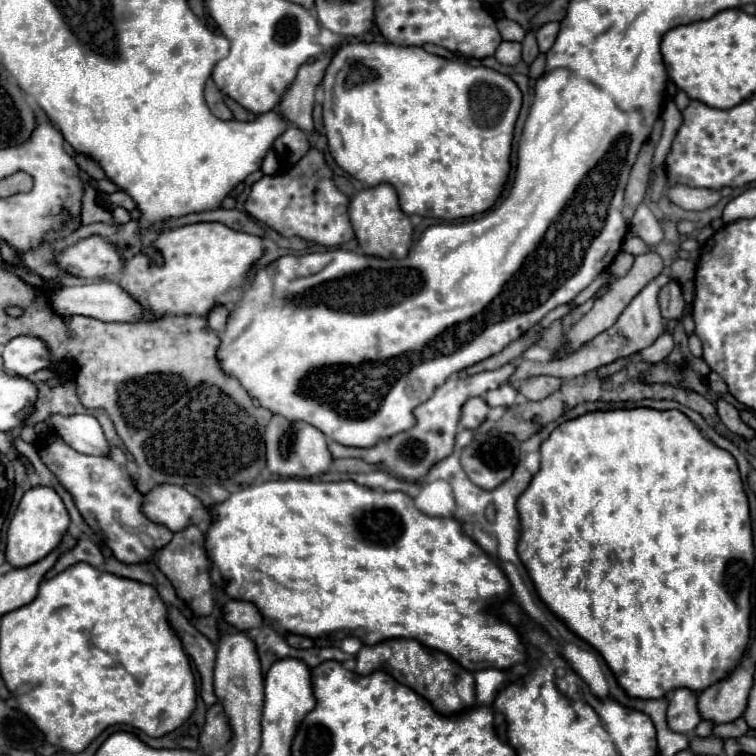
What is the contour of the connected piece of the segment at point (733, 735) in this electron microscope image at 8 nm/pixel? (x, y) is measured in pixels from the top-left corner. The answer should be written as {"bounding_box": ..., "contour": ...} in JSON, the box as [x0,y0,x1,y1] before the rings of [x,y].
{"bounding_box":[713,719,747,739],"contour":[[[737,719],[733,723],[723,723],[723,725],[717,725],[713,727],[713,735],[719,737],[719,739],[737,739],[741,737],[745,731],[747,731],[747,723],[743,719]]]}

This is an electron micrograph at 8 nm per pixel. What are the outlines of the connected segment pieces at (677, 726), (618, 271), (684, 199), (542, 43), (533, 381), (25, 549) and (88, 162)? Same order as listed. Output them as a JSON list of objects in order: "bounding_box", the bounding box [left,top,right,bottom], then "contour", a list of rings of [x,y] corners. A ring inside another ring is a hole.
[{"bounding_box":[667,689,701,735],"contour":[[[677,689],[669,695],[667,707],[667,725],[671,731],[689,735],[701,717],[697,715],[697,697],[687,689]]]},{"bounding_box":[611,251,635,279],"contour":[[[621,251],[621,253],[617,255],[617,259],[611,263],[611,273],[615,275],[615,279],[627,275],[629,269],[631,269],[631,265],[633,265],[633,261],[635,261],[635,255]]]},{"bounding_box":[667,183,721,211],"contour":[[[679,183],[667,187],[667,197],[671,203],[689,211],[703,211],[721,199],[719,191],[715,189],[697,189],[697,187],[679,185]]]},{"bounding_box":[535,23,559,53],"contour":[[[545,23],[545,27],[535,31],[535,37],[537,37],[541,53],[547,53],[551,49],[551,45],[555,43],[557,33],[559,33],[559,23]]]},{"bounding_box":[519,375,561,401],"contour":[[[539,375],[539,377],[531,377],[531,379],[527,379],[521,387],[519,387],[519,391],[527,397],[527,399],[531,399],[531,401],[541,401],[541,399],[545,399],[547,395],[551,395],[553,391],[557,391],[559,387],[561,387],[561,379],[557,379],[557,377],[545,377],[545,375]]]},{"bounding_box":[5,487,69,567],"contour":[[[33,487],[29,489],[7,529],[7,547],[5,559],[11,567],[29,567],[49,555],[59,543],[63,533],[69,529],[69,515],[61,497],[51,487]]]},{"bounding_box":[75,155,105,181],"contour":[[[75,155],[75,161],[77,161],[77,165],[89,175],[89,177],[93,177],[95,181],[101,181],[101,179],[105,179],[105,173],[103,173],[103,169],[93,161],[93,159],[89,159],[87,155]]]}]

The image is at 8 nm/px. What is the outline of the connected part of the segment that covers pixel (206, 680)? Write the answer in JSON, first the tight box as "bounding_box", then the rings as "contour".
{"bounding_box":[167,605,217,707],"contour":[[[169,605],[167,621],[169,621],[171,629],[177,633],[177,637],[181,639],[187,655],[193,659],[193,663],[201,675],[201,699],[205,701],[207,707],[215,705],[217,697],[213,693],[213,667],[215,667],[217,647],[203,633],[199,633],[177,607]]]}

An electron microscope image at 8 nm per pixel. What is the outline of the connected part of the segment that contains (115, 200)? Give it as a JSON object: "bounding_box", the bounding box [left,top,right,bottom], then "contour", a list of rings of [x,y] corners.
{"bounding_box":[109,191,137,211],"contour":[[[125,191],[111,193],[111,195],[109,195],[109,201],[111,201],[111,205],[121,205],[121,207],[125,207],[125,209],[129,209],[129,211],[133,211],[133,209],[137,207],[135,201],[133,201]]]}

